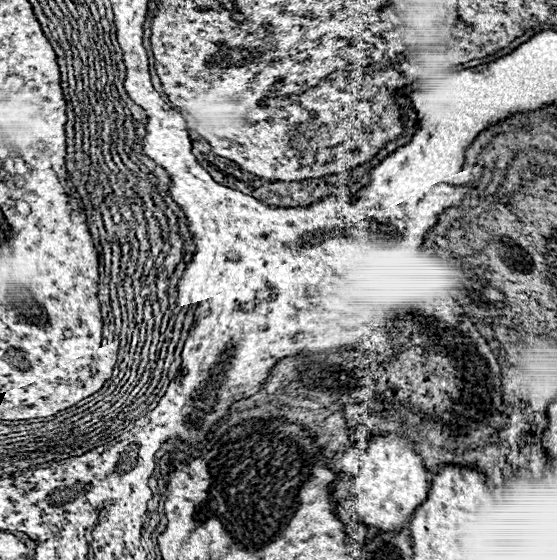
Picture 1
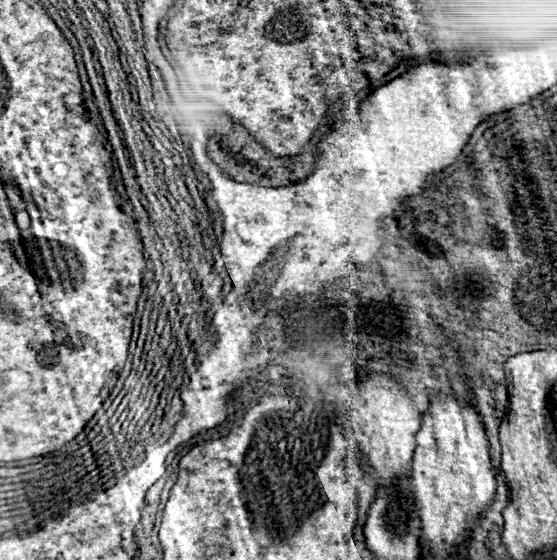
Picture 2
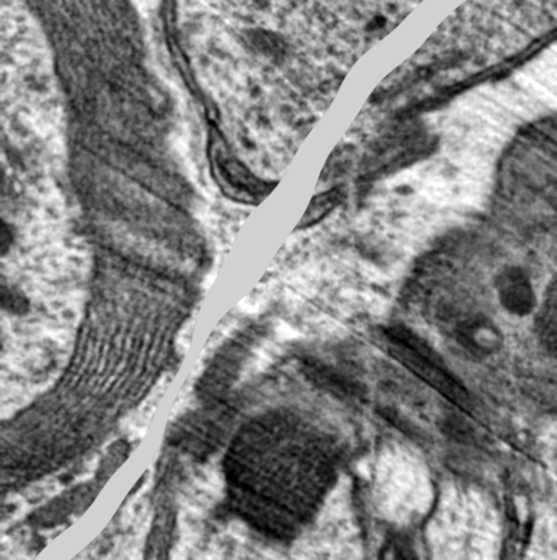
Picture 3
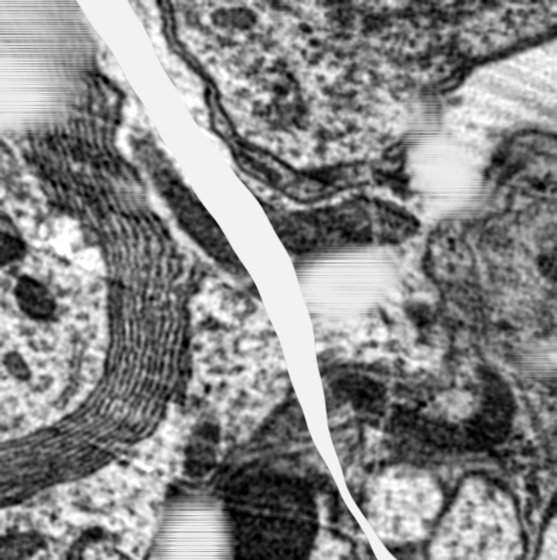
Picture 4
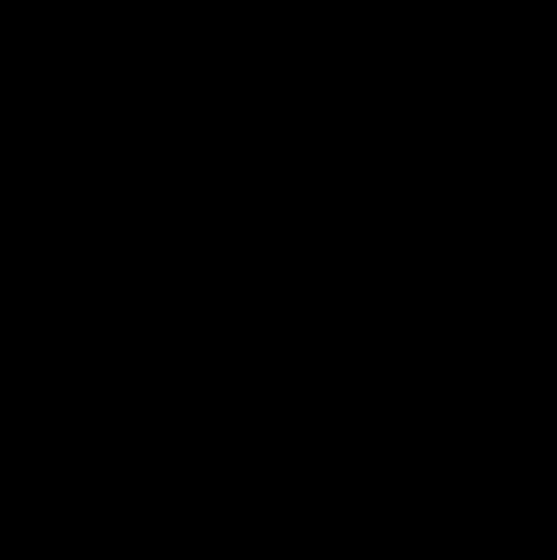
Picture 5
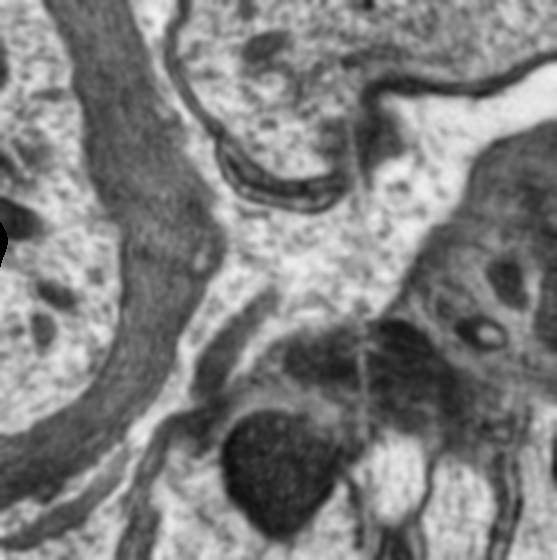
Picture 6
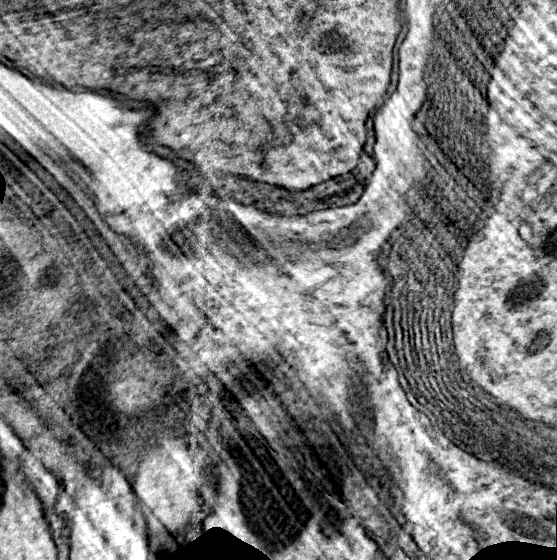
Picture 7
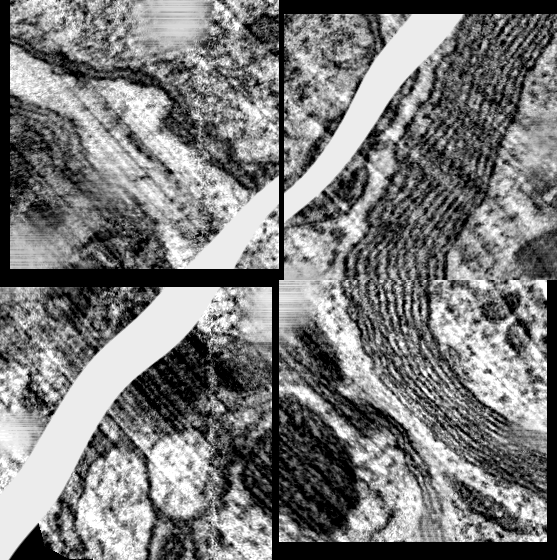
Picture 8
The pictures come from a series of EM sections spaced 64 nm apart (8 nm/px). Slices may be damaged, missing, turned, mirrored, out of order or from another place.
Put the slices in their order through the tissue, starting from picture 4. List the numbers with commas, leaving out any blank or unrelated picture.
4, 7, 1, 3, 6, 8, 2

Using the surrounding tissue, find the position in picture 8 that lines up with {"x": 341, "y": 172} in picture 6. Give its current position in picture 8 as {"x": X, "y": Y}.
{"x": 219, "y": 157}

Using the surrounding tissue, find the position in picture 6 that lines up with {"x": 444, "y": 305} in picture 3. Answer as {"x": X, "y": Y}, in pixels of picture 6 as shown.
{"x": 444, "y": 302}

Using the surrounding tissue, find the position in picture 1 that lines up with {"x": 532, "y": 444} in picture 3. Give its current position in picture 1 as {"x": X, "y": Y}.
{"x": 543, "y": 414}

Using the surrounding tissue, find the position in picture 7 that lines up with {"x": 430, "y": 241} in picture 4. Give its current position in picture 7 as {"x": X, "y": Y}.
{"x": 144, "y": 260}

